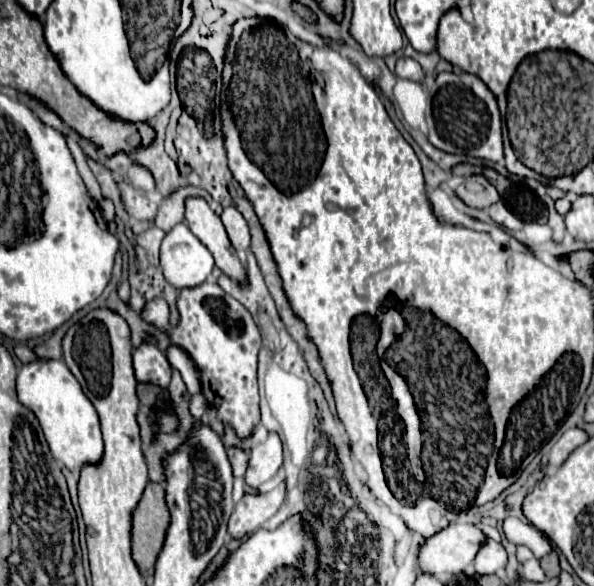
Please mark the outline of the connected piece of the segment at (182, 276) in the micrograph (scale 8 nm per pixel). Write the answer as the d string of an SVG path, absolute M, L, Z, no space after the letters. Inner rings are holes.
M177 224L161 242L161 270L165 280L177 288L201 286L213 272L213 256L203 242L187 228Z

